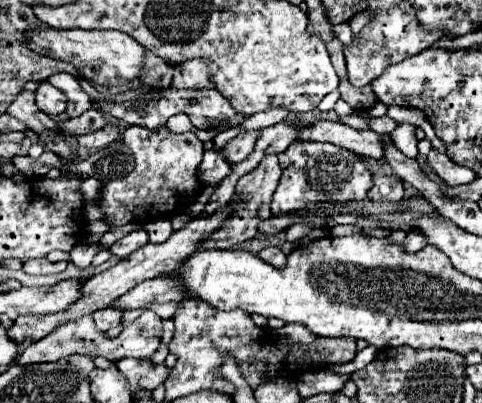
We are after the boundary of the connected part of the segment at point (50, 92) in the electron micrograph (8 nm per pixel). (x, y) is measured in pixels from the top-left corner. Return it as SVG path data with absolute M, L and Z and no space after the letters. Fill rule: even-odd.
M44 80L36 88L36 106L50 116L60 116L66 110L66 96Z

